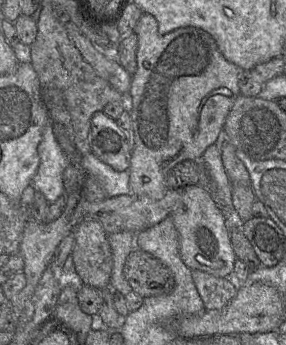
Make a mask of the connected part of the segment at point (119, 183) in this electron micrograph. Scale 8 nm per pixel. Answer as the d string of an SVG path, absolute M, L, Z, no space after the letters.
M92 152L81 157L79 164L88 174L99 182L107 197L131 193L129 186L129 170L116 171L99 160Z

